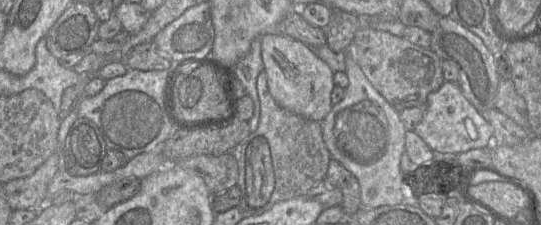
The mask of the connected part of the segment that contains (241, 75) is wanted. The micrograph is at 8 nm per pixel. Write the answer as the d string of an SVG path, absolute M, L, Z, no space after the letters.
M261 37L255 38L250 47L249 53L239 60L233 67L235 77L243 85L247 95L254 104L254 113L248 121L251 133L254 133L259 125L260 119L260 101L257 93L257 77L264 70L264 64L261 56Z

